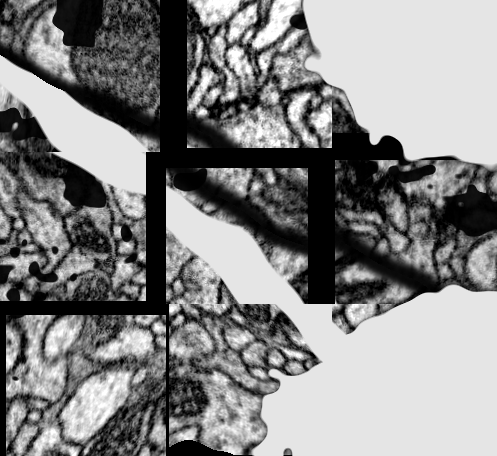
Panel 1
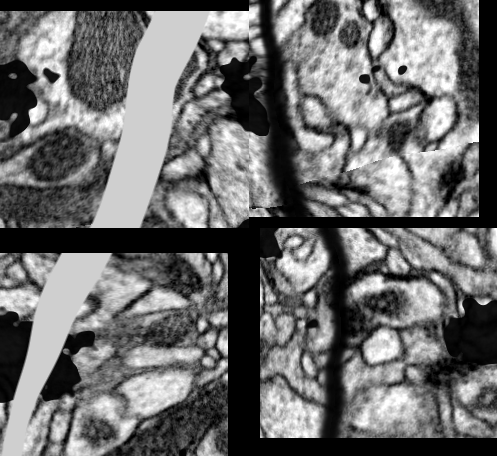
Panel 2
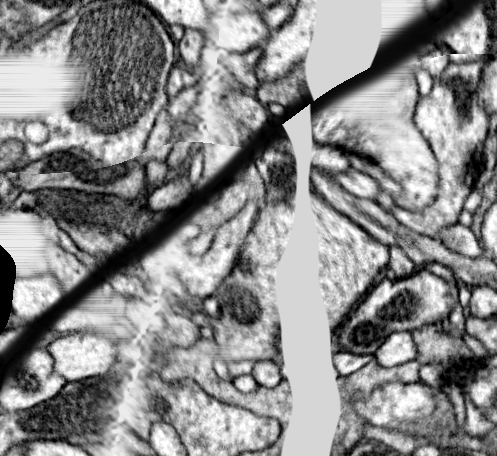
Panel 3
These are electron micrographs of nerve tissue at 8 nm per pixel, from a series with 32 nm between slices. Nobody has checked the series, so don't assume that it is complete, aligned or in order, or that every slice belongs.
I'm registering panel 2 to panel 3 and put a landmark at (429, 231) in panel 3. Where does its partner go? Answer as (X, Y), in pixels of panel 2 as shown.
(431, 237)

